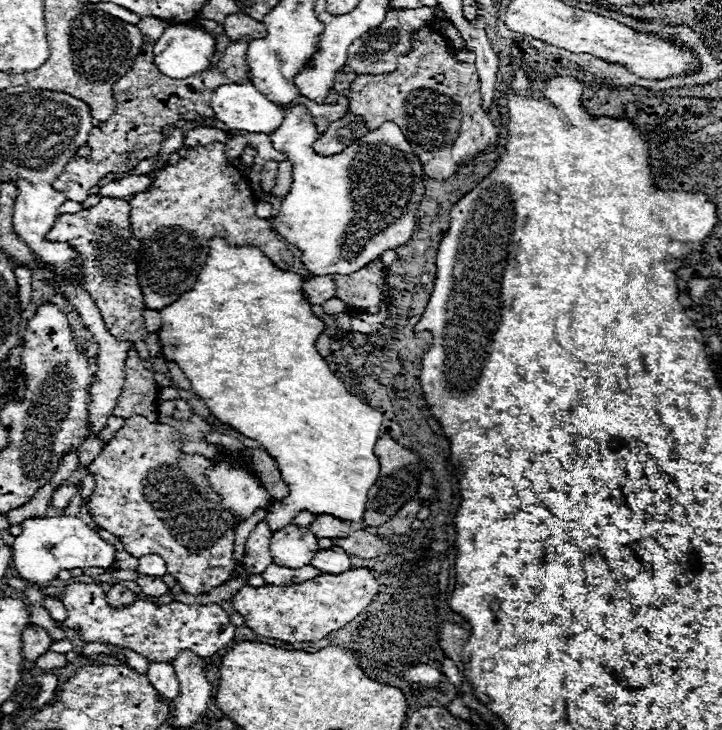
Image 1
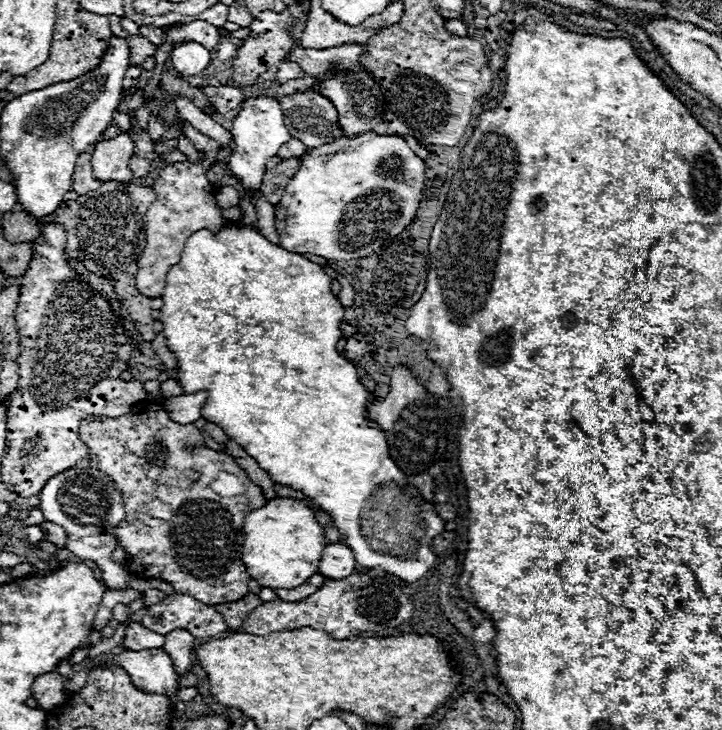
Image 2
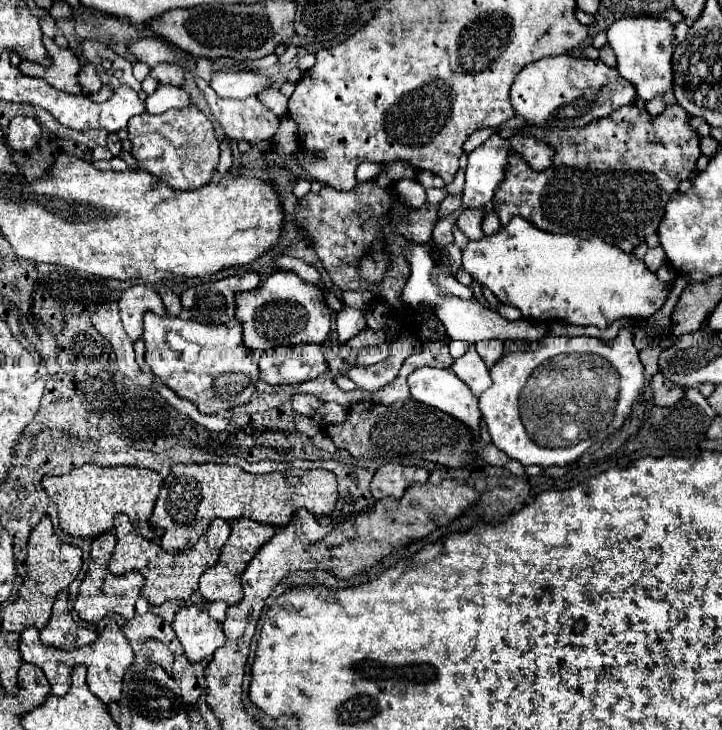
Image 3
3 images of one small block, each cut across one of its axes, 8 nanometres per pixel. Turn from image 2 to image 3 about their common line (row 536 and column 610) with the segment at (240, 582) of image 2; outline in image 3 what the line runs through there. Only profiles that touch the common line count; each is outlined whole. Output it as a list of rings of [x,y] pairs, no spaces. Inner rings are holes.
[[[634,104],[622,106],[616,114],[600,118],[584,128],[524,128],[520,134],[536,136],[556,148],[554,164],[548,170],[534,172],[518,156],[510,158],[506,182],[498,188],[492,198],[494,212],[500,222],[506,224],[512,216],[522,216],[540,230],[554,234],[570,234],[578,238],[602,238],[624,252],[634,248],[650,234],[656,234],[658,224],[664,216],[664,208],[678,184],[686,180],[700,156],[700,142],[696,130],[690,128],[690,118],[680,106],[666,106],[666,110],[652,118],[648,112],[638,110]]]

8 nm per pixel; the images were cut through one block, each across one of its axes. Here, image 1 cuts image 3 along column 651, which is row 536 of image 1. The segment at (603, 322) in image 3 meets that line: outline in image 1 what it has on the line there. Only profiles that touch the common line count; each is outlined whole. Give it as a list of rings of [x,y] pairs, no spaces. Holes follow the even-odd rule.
[[[288,524],[272,532],[270,554],[276,566],[286,566],[294,570],[308,566],[316,552],[318,552],[318,538],[312,534],[310,528]]]

